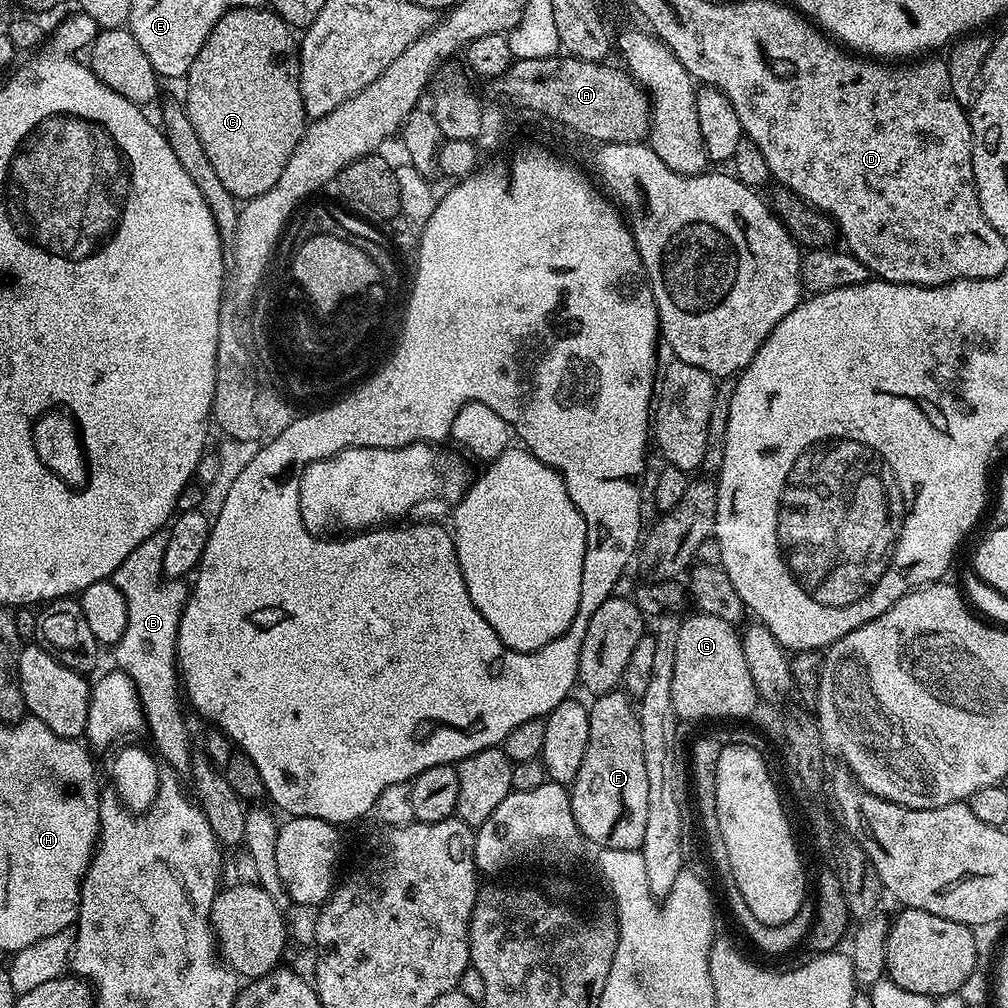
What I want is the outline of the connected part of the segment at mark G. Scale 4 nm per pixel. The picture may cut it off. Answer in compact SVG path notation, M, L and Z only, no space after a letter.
M701 612L683 619L676 642L673 706L679 719L704 720L707 716L748 716L756 708L758 693L735 625Z

